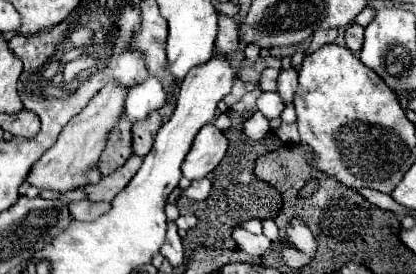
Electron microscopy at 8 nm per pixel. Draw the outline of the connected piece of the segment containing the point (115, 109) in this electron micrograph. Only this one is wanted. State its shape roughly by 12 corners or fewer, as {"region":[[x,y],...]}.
{"region":[[107,83],[65,125],[27,181],[85,187],[123,115],[125,85]]}

